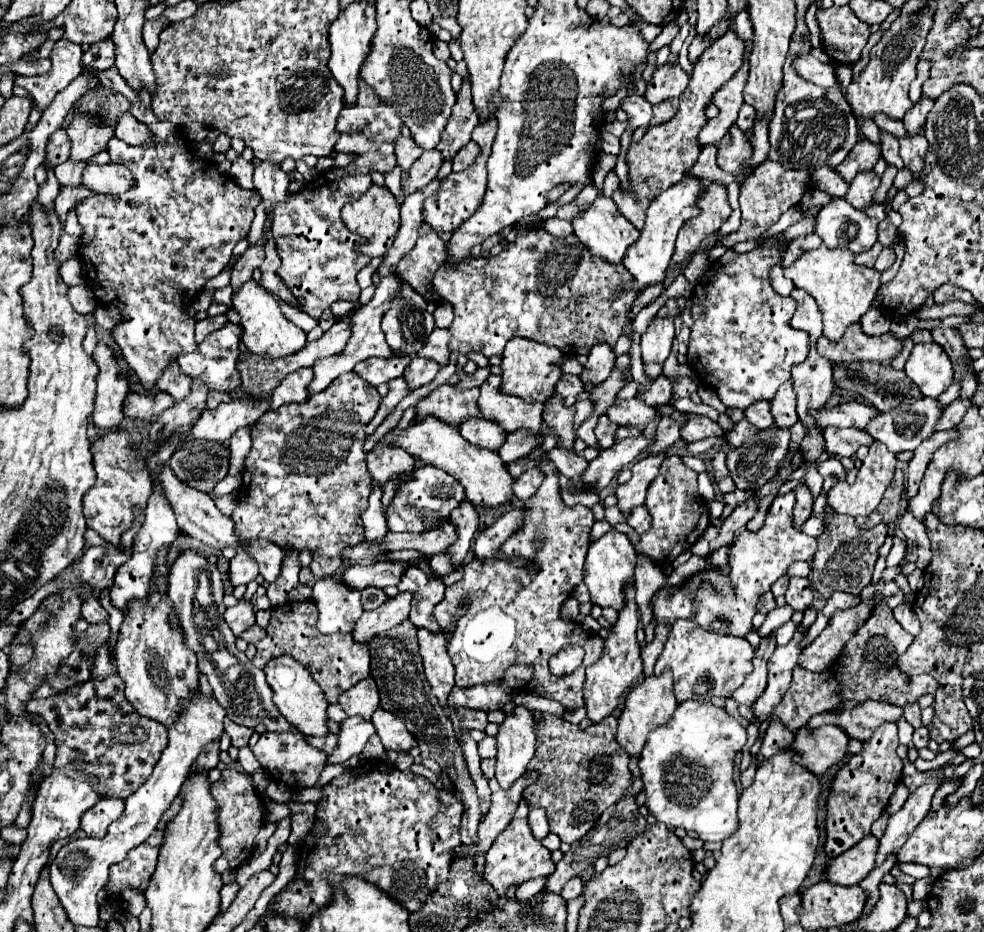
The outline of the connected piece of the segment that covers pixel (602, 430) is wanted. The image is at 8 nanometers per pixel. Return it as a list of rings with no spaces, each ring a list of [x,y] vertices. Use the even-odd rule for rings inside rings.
[[[602,414],[598,418],[598,424],[596,424],[596,438],[600,440],[600,446],[602,448],[610,448],[614,444],[614,432],[616,432],[616,424],[608,420],[606,414]]]

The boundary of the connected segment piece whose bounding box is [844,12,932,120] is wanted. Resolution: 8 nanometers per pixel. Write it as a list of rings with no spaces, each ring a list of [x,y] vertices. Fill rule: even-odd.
[[[918,12],[916,16],[904,16],[904,20],[896,18],[890,30],[882,36],[882,40],[870,50],[868,66],[864,68],[858,80],[850,82],[844,94],[858,120],[874,120],[874,116],[878,114],[902,120],[906,110],[912,108],[912,102],[908,98],[908,86],[916,78],[918,56],[922,52],[930,26],[932,26],[932,12]]]

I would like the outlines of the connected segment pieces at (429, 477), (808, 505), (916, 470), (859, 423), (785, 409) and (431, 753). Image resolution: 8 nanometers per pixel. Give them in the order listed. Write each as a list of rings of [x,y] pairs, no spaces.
[[[420,466],[410,474],[410,480],[400,484],[396,496],[388,504],[388,528],[390,532],[428,532],[444,524],[456,504],[460,504],[460,500],[464,498],[464,488],[460,488],[460,482],[454,476],[436,466]]]
[[[806,484],[796,486],[792,492],[796,494],[794,524],[796,524],[796,528],[800,528],[800,524],[804,524],[804,520],[808,520],[810,514],[812,514],[812,502],[814,502],[814,496],[812,496],[812,490],[810,490]]]
[[[944,430],[944,432],[934,432],[928,440],[924,440],[924,444],[920,444],[920,448],[916,448],[914,452],[914,458],[910,460],[908,464],[908,476],[906,476],[906,492],[908,492],[908,498],[912,498],[918,490],[918,484],[922,482],[922,476],[924,476],[924,470],[928,468],[930,464],[930,458],[932,454],[948,444],[950,440],[958,440],[960,432],[958,430]]]
[[[848,402],[848,404],[834,406],[834,408],[824,408],[824,412],[816,412],[824,428],[836,426],[836,428],[860,428],[860,430],[866,430],[868,422],[876,414],[878,410],[874,406],[858,404],[858,402]]]
[[[792,380],[784,382],[780,386],[780,392],[774,396],[774,400],[770,402],[770,412],[774,418],[774,428],[782,428],[782,430],[790,430],[796,422],[796,394],[792,390]]]
[[[412,624],[412,638],[410,638],[408,630],[404,630],[404,640],[392,632],[390,632],[390,636],[378,634],[368,642],[368,648],[370,648],[370,656],[372,656],[372,666],[370,666],[372,678],[376,680],[378,690],[380,690],[380,706],[384,710],[396,714],[406,724],[406,728],[410,730],[410,734],[414,734],[414,738],[418,742],[418,748],[422,752],[420,756],[436,760],[440,764],[440,768],[448,774],[448,778],[452,780],[454,790],[456,790],[456,800],[460,800],[464,806],[462,824],[460,824],[462,844],[464,846],[476,844],[478,824],[482,820],[476,788],[468,774],[464,754],[456,740],[456,732],[454,732],[452,722],[446,714],[446,708],[440,706],[440,702],[436,700],[436,696],[430,690],[430,684],[424,678],[422,656],[418,652],[418,640],[416,640],[416,626]]]

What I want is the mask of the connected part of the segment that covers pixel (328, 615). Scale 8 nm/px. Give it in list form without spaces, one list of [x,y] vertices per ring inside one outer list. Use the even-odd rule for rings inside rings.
[[[340,576],[316,580],[312,586],[312,600],[318,606],[316,626],[322,634],[352,632],[354,624],[364,612],[360,592],[340,588],[336,580],[340,580]]]

